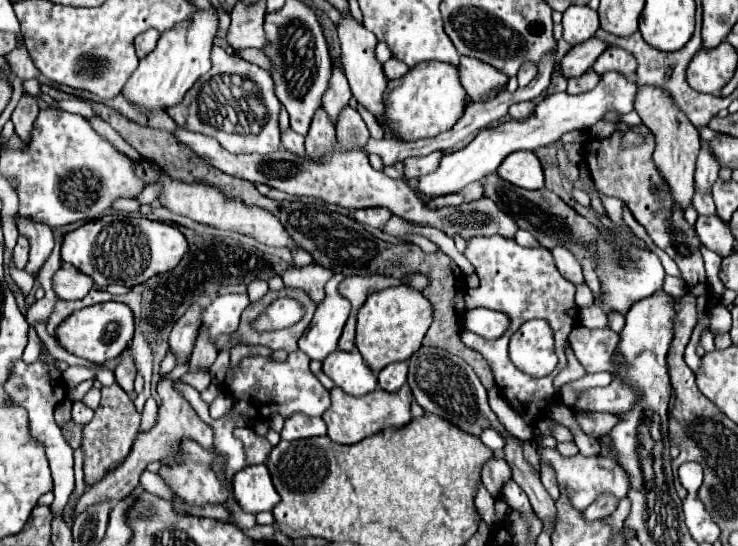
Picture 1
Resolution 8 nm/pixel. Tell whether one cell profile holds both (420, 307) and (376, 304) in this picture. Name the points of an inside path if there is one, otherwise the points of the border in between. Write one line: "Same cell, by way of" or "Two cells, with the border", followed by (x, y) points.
Same cell, by way of (384, 319), (372, 305)

